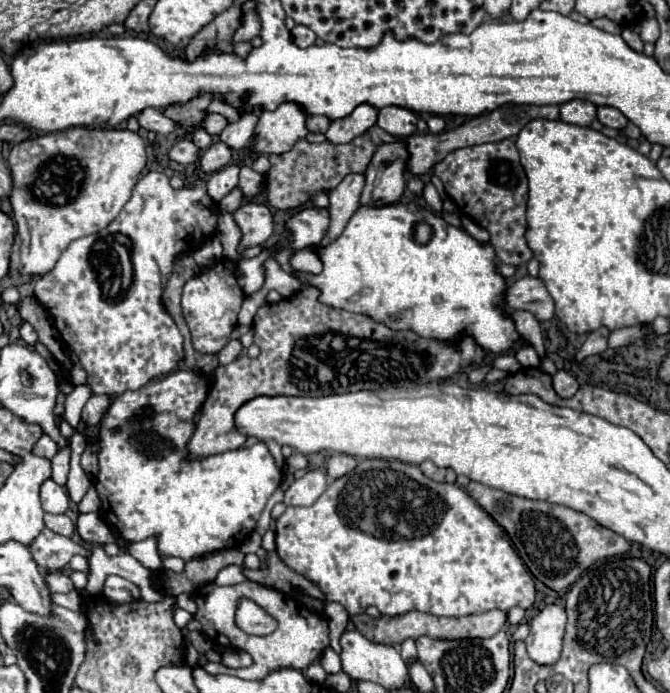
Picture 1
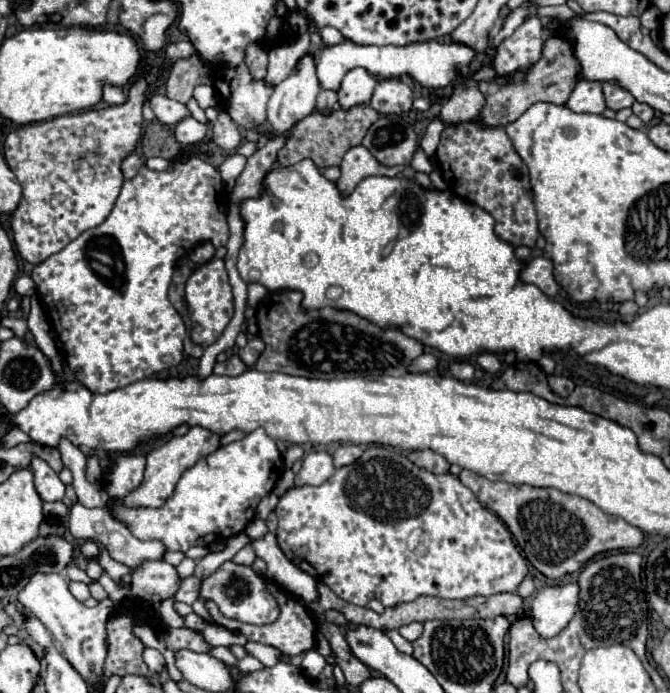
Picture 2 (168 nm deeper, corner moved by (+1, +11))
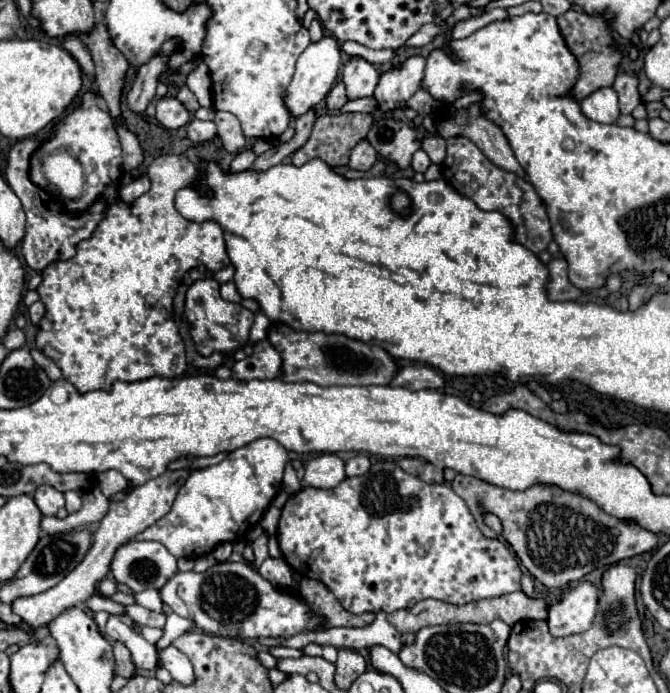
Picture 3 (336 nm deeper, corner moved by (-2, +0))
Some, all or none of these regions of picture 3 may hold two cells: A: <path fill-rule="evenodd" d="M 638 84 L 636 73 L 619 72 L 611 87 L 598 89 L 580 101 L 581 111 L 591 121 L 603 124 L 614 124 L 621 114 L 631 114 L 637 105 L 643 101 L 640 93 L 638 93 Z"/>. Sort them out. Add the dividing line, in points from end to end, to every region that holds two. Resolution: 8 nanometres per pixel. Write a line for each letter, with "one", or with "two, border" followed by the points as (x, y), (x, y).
A: two, border (612, 86), (618, 97), (618, 108), (621, 113)

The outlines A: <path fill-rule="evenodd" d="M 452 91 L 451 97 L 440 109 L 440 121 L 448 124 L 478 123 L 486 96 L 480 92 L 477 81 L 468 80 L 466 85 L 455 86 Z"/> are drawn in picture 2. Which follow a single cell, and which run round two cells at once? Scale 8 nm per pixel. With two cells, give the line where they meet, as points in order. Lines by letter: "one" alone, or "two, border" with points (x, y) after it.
A: one

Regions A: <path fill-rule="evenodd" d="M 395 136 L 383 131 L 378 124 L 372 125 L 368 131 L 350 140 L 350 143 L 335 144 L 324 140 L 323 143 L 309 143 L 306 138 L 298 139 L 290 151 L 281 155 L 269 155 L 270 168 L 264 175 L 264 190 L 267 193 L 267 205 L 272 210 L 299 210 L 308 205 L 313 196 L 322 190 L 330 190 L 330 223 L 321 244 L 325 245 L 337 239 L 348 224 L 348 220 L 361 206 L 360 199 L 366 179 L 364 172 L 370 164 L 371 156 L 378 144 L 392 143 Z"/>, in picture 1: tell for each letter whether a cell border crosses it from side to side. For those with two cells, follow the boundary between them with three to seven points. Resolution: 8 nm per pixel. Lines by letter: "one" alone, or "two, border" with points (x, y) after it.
A: two, border (362, 173), (350, 172), (330, 190)

